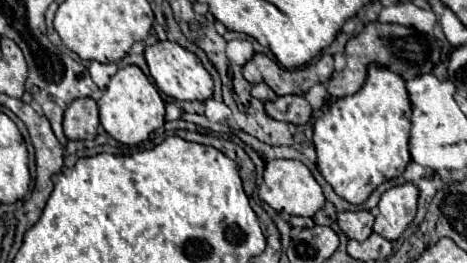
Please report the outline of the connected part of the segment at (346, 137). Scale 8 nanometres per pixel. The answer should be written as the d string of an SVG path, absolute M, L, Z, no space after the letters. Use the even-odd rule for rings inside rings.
M371 65L365 85L349 97L333 99L329 111L325 111L313 125L313 145L317 149L317 167L335 193L349 203L363 203L375 189L387 179L399 177L411 163L409 153L409 129L411 129L411 101L405 89L405 81L381 65Z

